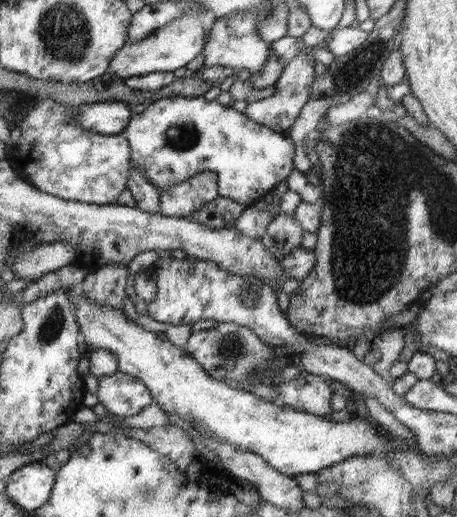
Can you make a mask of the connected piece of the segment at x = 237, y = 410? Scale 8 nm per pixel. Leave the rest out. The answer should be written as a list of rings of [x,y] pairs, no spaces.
[[[79,284],[63,290],[71,299],[78,329],[83,333],[85,343],[93,349],[103,348],[114,353],[118,357],[118,369],[140,379],[150,389],[154,403],[163,411],[175,413],[181,419],[192,421],[192,427],[204,429],[208,435],[231,444],[235,450],[251,451],[259,455],[273,469],[285,475],[296,477],[300,473],[315,474],[345,458],[375,453],[378,445],[383,443],[382,431],[379,427],[371,426],[369,420],[352,416],[345,422],[331,422],[317,414],[260,398],[247,387],[233,388],[225,381],[217,381],[205,373],[204,367],[201,367],[188,351],[175,347],[168,339],[159,339],[158,334],[147,327],[129,321],[122,310],[115,310],[111,306],[97,306],[91,300],[87,300]]]

